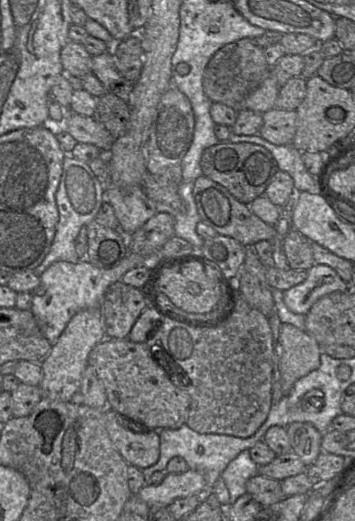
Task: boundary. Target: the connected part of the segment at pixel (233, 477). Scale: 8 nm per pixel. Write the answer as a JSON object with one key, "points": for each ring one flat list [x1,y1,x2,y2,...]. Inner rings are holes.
{"points":[[249,450,242,451,234,458,221,473,230,494,230,502,232,505,246,493,246,483,253,477,258,475,259,466,252,460]]}

